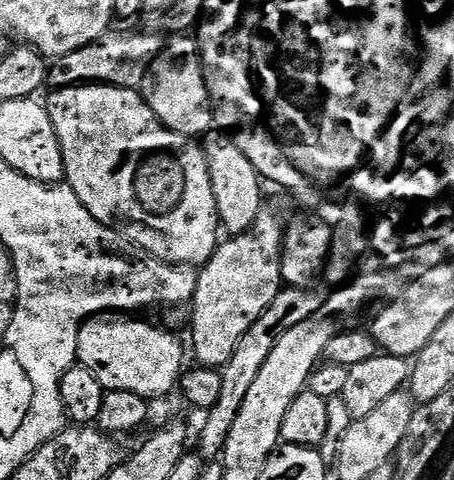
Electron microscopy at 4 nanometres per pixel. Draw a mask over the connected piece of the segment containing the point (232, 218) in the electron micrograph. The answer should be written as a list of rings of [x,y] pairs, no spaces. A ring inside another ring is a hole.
[[[209,132],[203,138],[202,148],[206,155],[206,163],[210,171],[210,187],[214,187],[214,199],[218,203],[218,215],[223,232],[228,235],[244,233],[256,222],[260,210],[266,205],[263,189],[265,186],[262,184],[260,172],[254,167],[254,163],[250,163],[250,159],[246,159],[246,155],[242,155],[242,151],[238,151],[238,143],[234,143],[234,139],[227,132]]]

